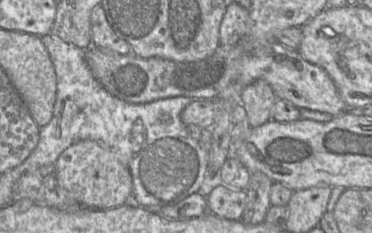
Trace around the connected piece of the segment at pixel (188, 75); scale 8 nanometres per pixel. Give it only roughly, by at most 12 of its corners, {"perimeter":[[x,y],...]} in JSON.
{"perimeter":[[244,36],[208,58],[143,59],[95,46],[103,88],[132,104],[217,98],[265,80],[278,99],[337,116],[329,74]]}

